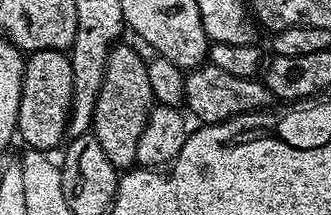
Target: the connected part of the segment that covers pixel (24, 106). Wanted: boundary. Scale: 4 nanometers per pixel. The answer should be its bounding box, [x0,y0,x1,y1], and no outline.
[16,50,72,152]

